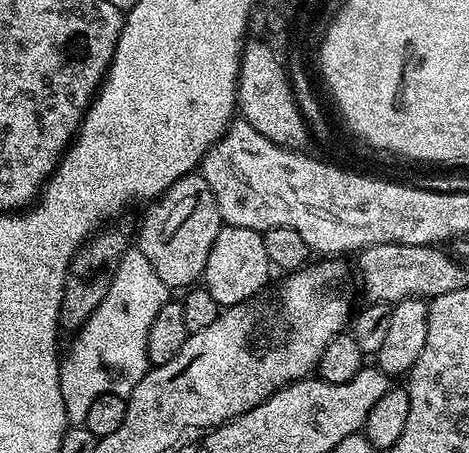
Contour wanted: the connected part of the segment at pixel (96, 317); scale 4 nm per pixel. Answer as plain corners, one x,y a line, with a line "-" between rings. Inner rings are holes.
130,249
122,257
118,265
118,273
114,273
114,281
110,281
110,289
102,303
90,313
90,317
79,324
76,340
63,356
60,364
60,384
62,385
62,401
68,414
69,424
83,424
86,413
90,413
90,405
103,395
132,394
132,390
142,381
142,377
150,369
148,362
148,334
150,325
154,325
154,317
158,317
158,309
169,302
170,289
154,273
150,261
139,249

